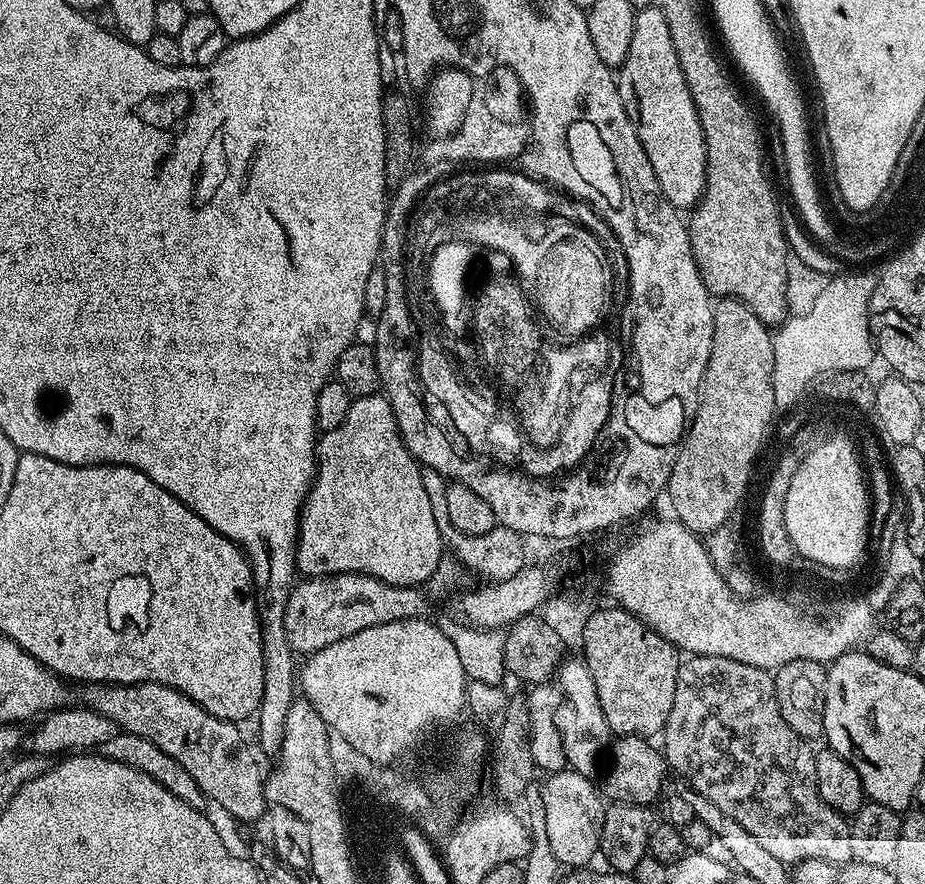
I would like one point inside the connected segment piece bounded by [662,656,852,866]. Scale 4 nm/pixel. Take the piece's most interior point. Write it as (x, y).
(726, 738)

